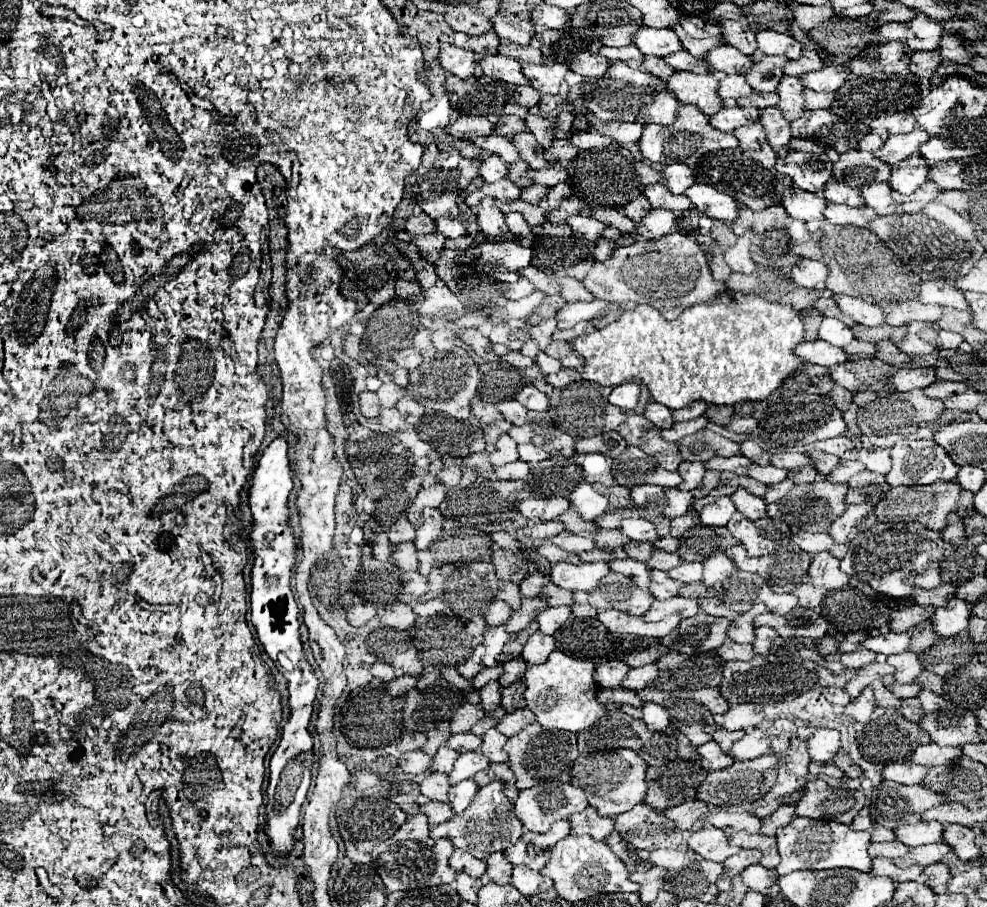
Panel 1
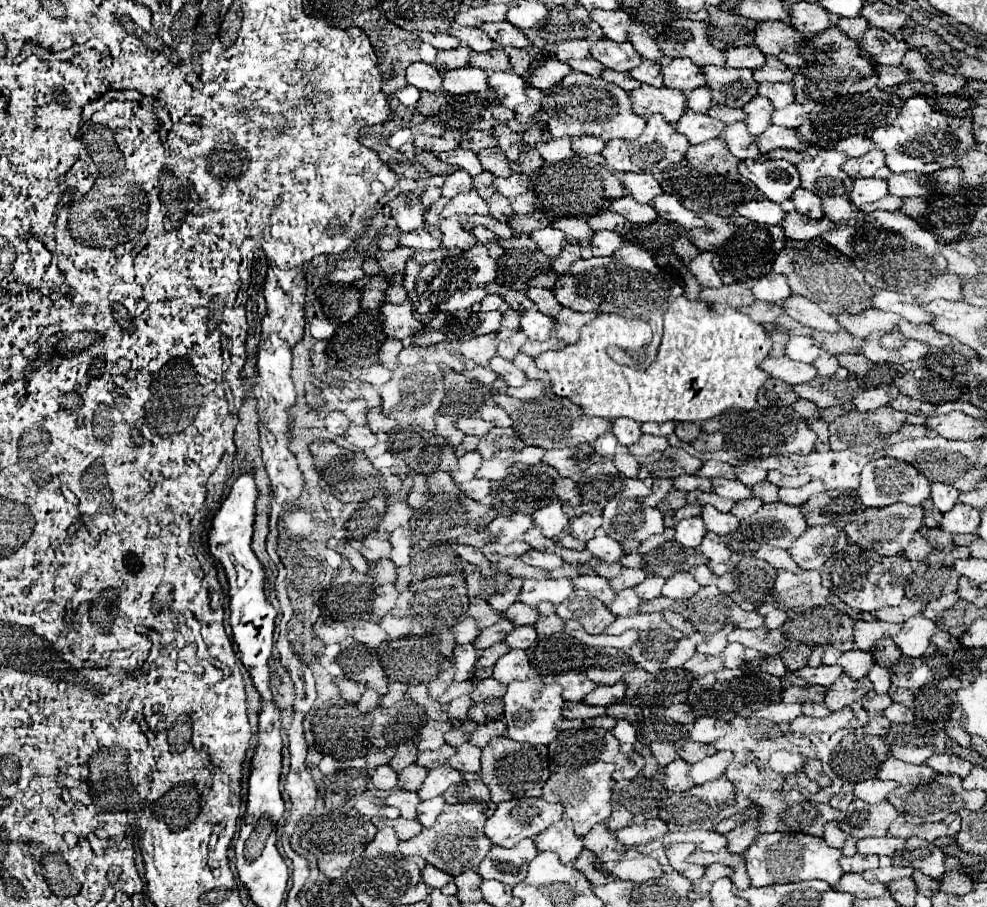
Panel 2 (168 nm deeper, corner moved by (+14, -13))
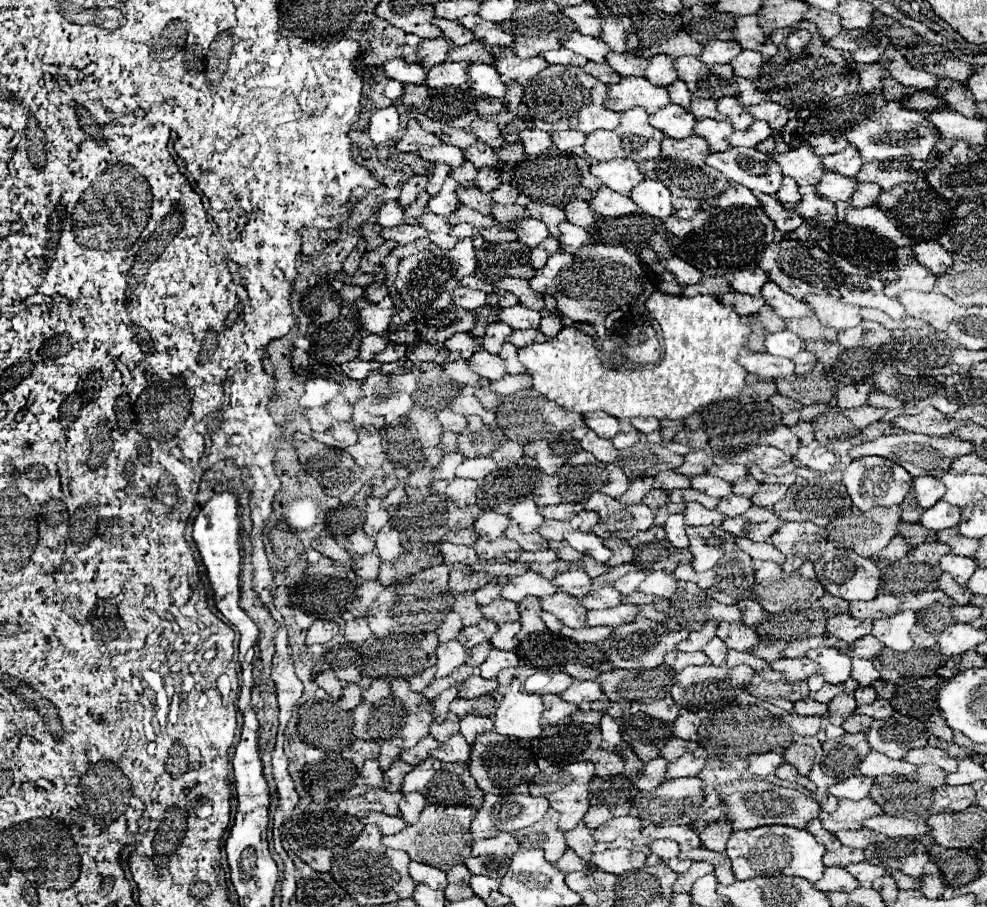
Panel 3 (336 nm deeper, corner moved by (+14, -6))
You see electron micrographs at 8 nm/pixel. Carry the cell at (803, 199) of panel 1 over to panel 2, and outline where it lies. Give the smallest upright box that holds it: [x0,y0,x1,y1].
[736,196,784,226]

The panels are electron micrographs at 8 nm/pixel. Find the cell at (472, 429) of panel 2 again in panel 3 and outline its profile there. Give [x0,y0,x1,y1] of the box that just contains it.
[436,409,466,433]

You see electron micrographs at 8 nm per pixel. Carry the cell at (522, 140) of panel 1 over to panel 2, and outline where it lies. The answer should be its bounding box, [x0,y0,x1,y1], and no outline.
[478,146,512,178]

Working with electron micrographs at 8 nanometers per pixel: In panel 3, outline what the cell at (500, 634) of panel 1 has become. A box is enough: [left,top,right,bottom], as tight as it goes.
[436,639,466,677]

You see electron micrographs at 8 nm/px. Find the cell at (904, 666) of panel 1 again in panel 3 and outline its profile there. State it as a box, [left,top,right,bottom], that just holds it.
[852,657,880,687]

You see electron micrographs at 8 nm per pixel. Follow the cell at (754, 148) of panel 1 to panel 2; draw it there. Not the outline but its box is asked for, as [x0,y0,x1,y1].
[660,138,758,216]

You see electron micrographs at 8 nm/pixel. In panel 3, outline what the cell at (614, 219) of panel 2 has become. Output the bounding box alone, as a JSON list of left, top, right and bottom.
[562,199,600,229]

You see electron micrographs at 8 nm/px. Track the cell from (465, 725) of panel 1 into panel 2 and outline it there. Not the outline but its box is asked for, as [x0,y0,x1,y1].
[420,722,452,750]

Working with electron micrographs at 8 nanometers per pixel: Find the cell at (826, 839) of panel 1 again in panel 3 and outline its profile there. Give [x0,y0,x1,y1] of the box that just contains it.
[726,825,824,883]

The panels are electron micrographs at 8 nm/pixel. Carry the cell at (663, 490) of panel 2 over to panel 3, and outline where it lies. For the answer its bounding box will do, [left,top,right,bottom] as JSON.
[618,477,652,503]

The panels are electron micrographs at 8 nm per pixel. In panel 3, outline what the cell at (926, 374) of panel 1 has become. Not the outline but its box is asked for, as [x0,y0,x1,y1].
[836,385,868,409]

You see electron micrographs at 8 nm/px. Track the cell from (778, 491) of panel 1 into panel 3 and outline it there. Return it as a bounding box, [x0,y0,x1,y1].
[716,493,752,517]

